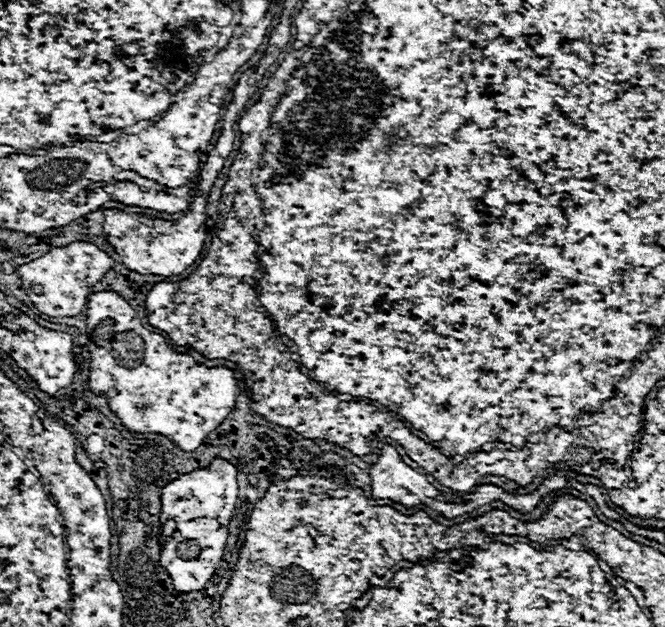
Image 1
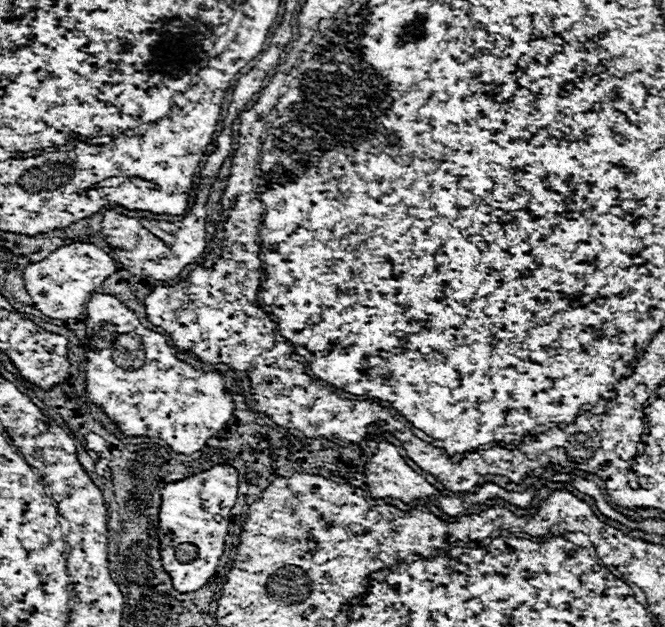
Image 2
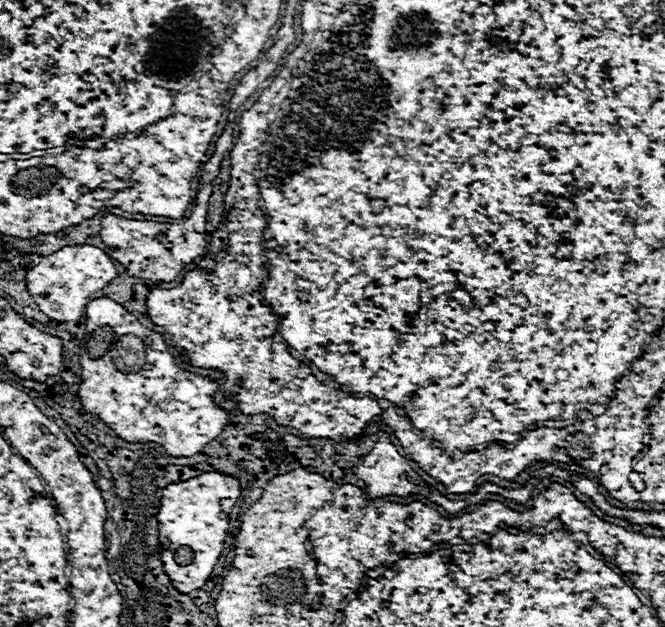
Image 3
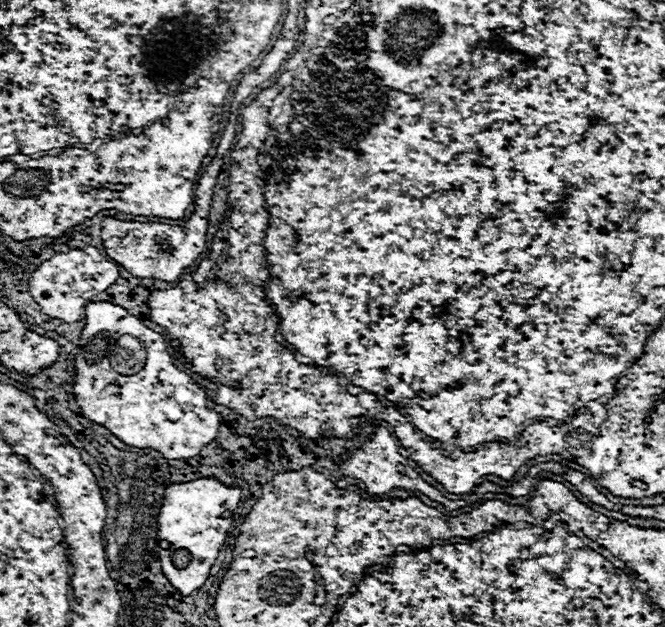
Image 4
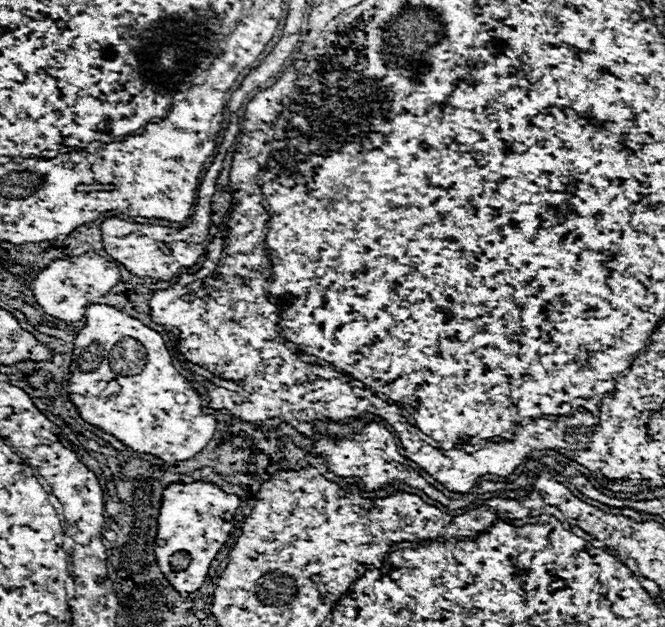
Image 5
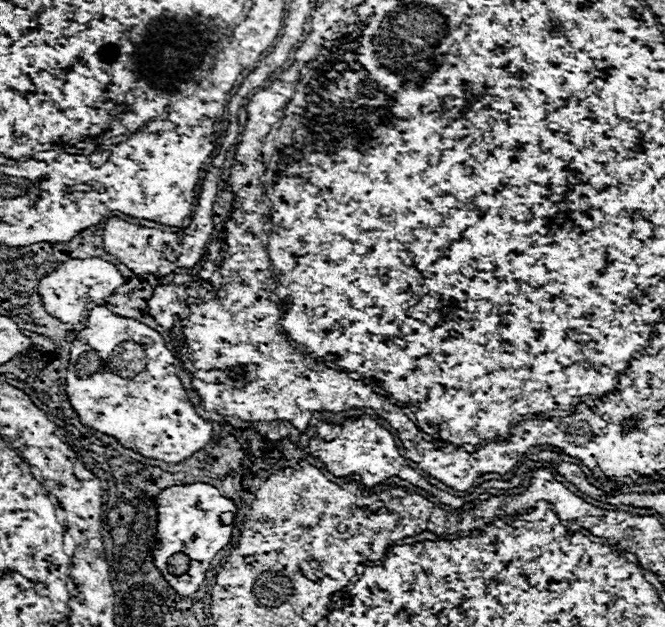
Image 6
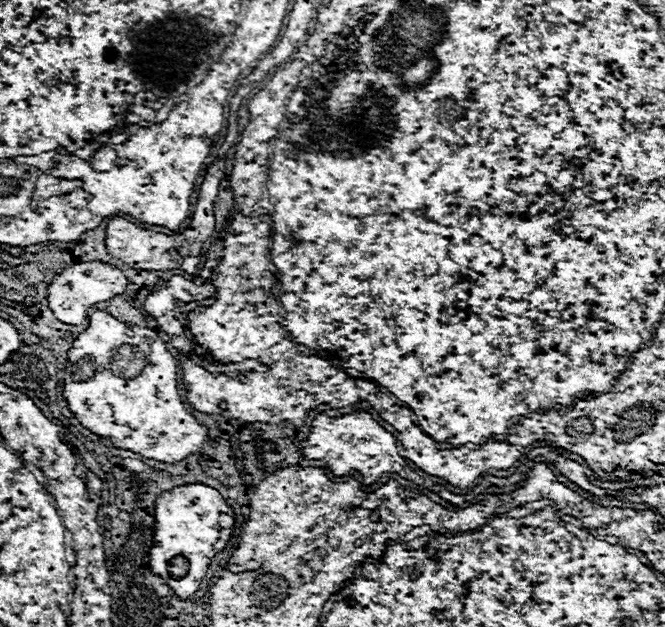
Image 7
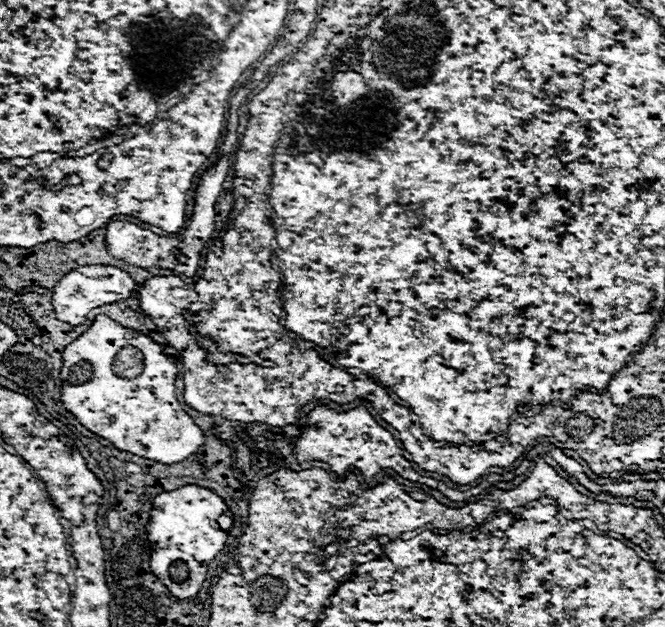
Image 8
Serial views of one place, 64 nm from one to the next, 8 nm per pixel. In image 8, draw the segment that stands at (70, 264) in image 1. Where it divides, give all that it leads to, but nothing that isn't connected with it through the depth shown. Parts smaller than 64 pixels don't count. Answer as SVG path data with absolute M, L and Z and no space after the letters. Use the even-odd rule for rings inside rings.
M90 264L90 266L78 266L72 272L68 272L52 290L52 306L56 312L56 318L78 326L86 320L88 312L92 308L104 306L104 304L112 304L118 300L124 300L130 296L134 288L134 280L120 268L114 266L102 266L102 264Z

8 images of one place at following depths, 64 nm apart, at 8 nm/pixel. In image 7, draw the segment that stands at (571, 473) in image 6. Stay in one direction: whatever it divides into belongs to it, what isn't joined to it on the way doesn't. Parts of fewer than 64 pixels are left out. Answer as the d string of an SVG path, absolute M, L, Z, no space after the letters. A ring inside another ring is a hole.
M558 456L558 460L556 460L556 470L558 470L560 474L564 474L570 482L574 482L576 486L580 486L582 490L586 490L586 492L590 492L590 494L594 494L594 496L598 496L598 498L608 496L608 490L602 490L602 488L590 484L590 480L586 478L582 466L576 464L574 460L566 460L566 458Z

